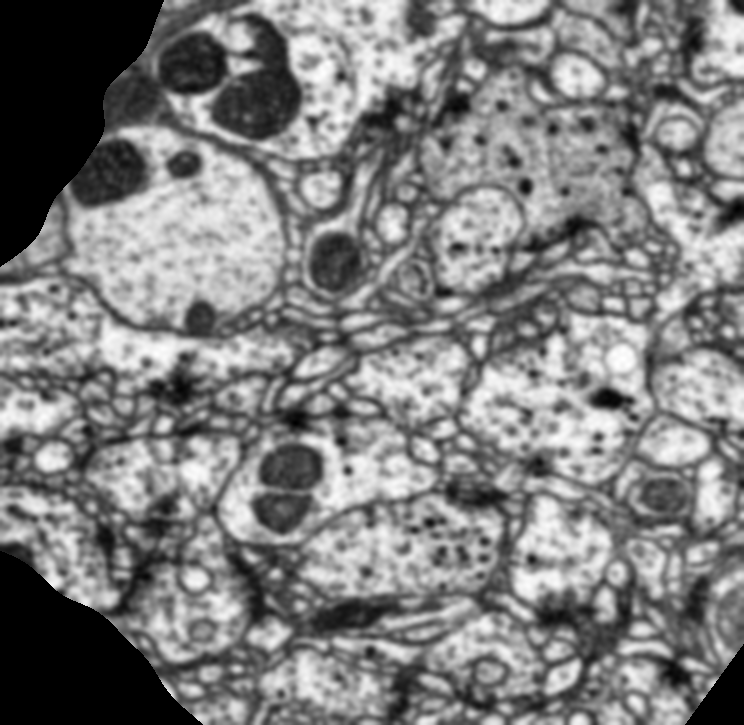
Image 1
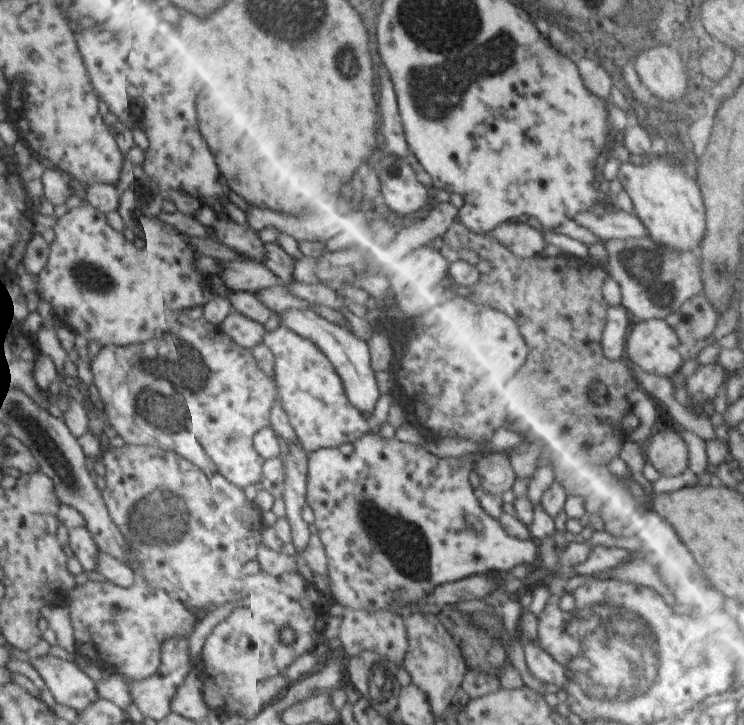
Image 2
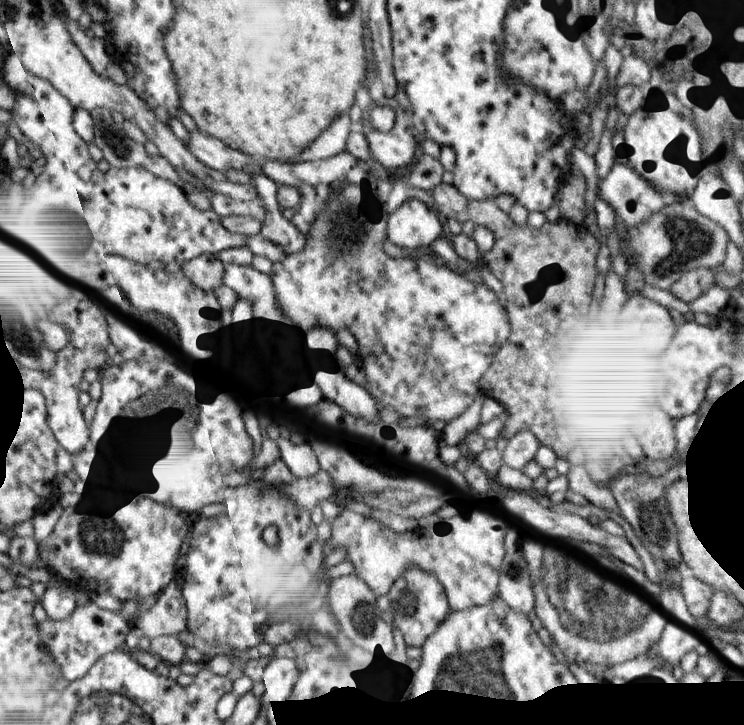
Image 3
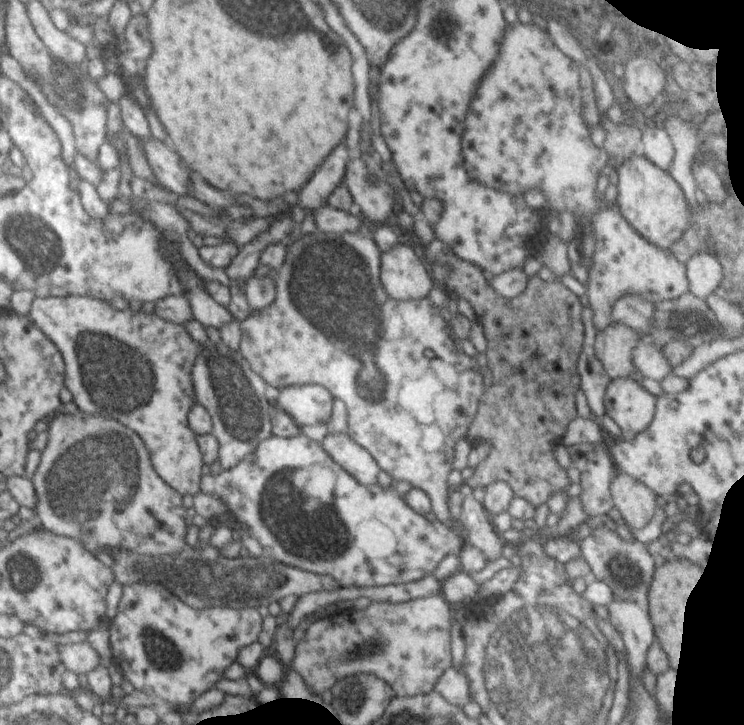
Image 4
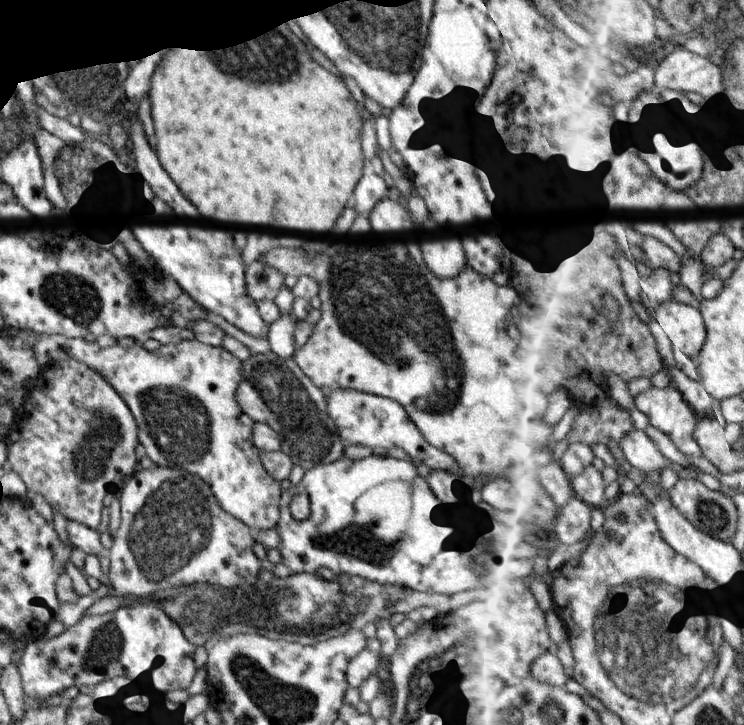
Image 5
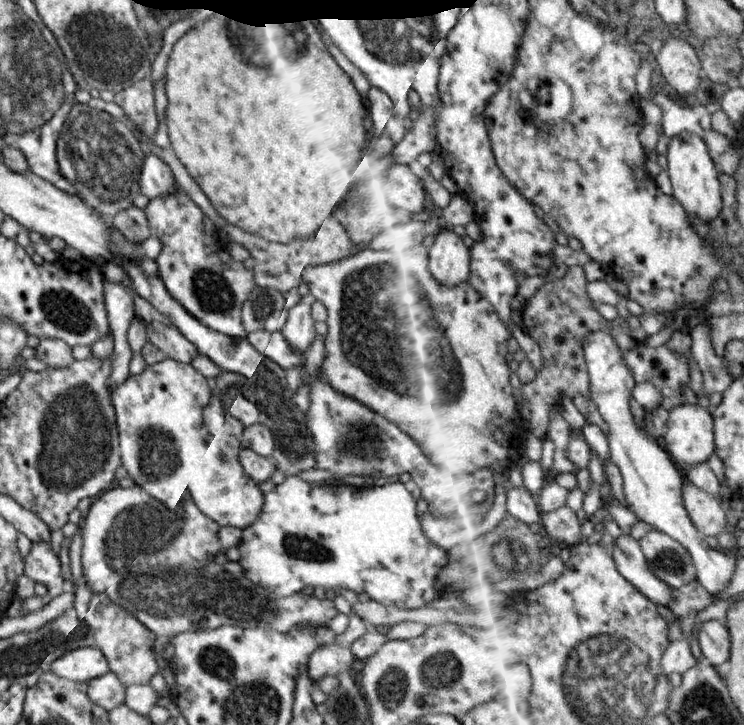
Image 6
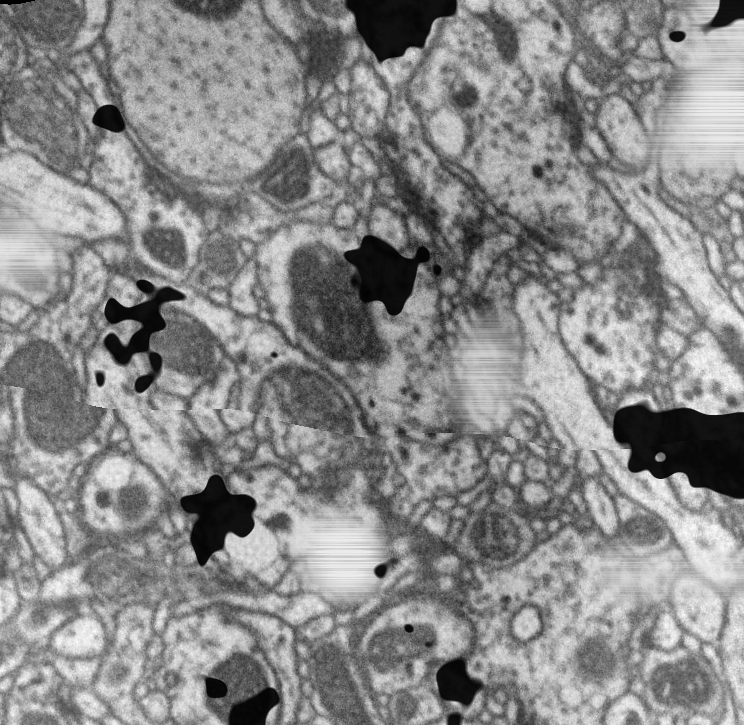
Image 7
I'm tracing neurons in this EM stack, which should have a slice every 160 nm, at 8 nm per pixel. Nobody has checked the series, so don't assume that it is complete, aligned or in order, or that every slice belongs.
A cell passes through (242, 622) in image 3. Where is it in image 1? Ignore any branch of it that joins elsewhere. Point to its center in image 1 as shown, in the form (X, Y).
(557, 562)

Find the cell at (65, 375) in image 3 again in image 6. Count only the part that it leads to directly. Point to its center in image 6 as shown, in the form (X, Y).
(56, 439)

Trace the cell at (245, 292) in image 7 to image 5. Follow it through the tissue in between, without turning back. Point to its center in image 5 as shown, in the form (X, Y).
(281, 338)

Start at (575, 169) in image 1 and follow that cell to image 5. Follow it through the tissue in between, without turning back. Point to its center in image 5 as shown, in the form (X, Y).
(583, 347)

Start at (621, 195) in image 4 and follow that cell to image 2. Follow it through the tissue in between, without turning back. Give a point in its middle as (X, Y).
(670, 205)

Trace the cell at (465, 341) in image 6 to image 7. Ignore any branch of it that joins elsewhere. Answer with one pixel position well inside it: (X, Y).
(373, 318)

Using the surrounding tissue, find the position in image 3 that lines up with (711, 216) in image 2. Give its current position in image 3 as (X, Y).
(709, 182)

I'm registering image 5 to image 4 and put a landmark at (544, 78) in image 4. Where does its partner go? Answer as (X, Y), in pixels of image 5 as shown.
(545, 62)

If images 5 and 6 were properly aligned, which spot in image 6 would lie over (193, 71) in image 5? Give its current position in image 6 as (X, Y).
(223, 63)

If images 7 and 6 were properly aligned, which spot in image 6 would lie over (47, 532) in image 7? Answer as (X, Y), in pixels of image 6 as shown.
(47, 567)

